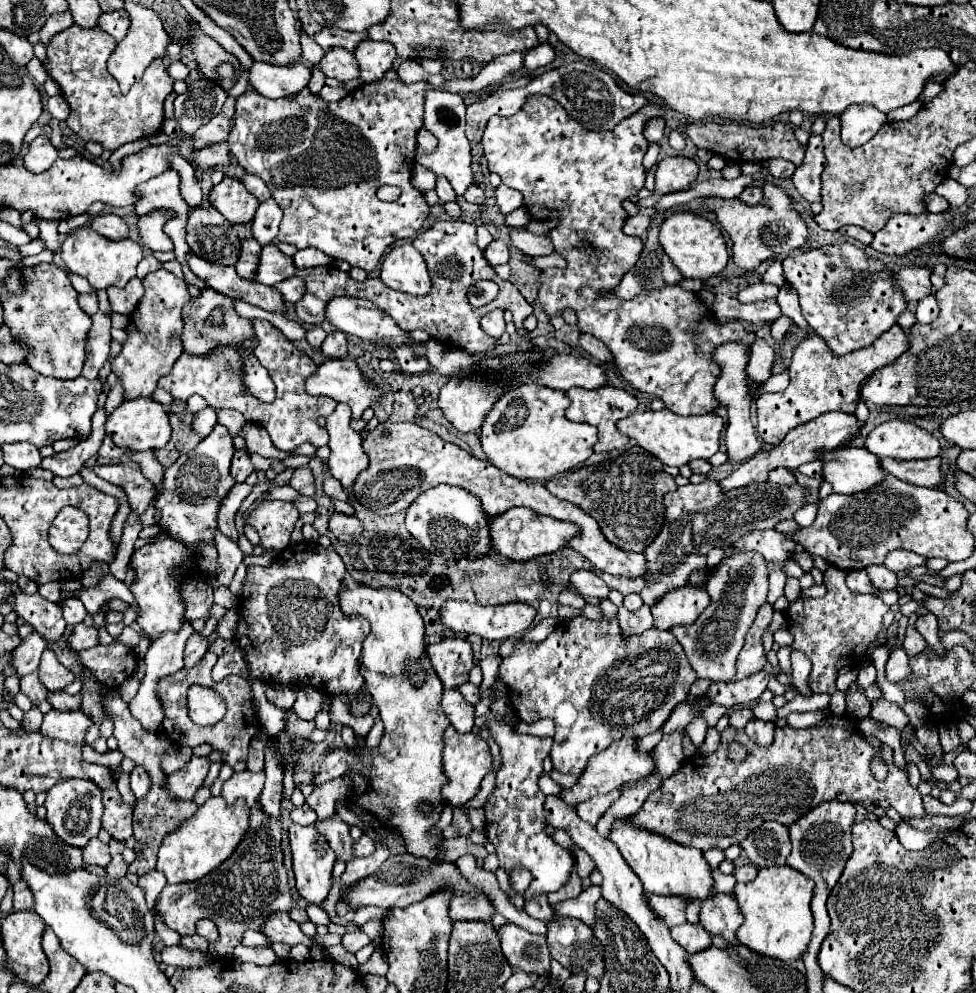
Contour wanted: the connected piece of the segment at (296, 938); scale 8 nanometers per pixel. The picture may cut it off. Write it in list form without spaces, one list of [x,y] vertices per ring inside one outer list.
[[[279,913],[279,915],[271,915],[271,919],[267,921],[267,927],[263,927],[263,933],[273,941],[281,941],[287,945],[297,945],[303,943],[307,947],[311,947],[313,937],[307,937],[301,929],[299,923],[295,923],[289,913]]]

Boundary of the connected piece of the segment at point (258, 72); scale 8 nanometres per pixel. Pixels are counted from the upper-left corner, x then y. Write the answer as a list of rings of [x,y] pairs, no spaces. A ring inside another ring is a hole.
[[[253,63],[249,69],[249,85],[269,99],[279,99],[295,95],[307,87],[311,69],[307,65],[295,63],[291,67],[277,67],[269,63]]]

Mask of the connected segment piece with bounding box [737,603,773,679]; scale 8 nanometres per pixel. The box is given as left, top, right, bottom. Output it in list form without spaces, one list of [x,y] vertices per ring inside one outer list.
[[[763,603],[761,613],[757,613],[751,629],[745,635],[745,645],[743,645],[739,659],[737,659],[737,679],[745,679],[745,677],[753,675],[755,671],[763,669],[767,659],[765,659],[765,653],[763,653],[761,635],[765,633],[771,619],[773,619],[773,605]]]

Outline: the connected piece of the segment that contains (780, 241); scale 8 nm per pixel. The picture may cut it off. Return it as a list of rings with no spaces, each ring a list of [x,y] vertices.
[[[763,183],[763,201],[757,205],[743,203],[741,199],[717,199],[705,197],[705,207],[715,213],[717,223],[731,235],[733,241],[733,261],[743,271],[755,271],[763,261],[773,257],[783,257],[799,247],[803,247],[809,239],[809,227],[805,219],[793,209],[791,197],[773,183]]]

